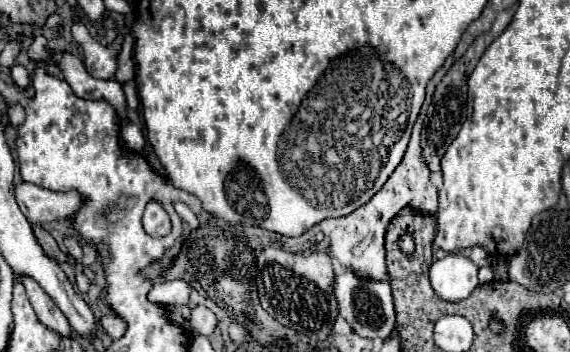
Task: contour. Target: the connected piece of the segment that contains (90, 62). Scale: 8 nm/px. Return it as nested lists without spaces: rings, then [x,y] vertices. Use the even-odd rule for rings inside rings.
[[[73,24],[73,38],[83,48],[83,62],[87,72],[99,80],[111,80],[117,68],[117,52],[121,48],[121,40],[117,38],[113,46],[101,46],[95,38],[87,34],[83,24]]]

